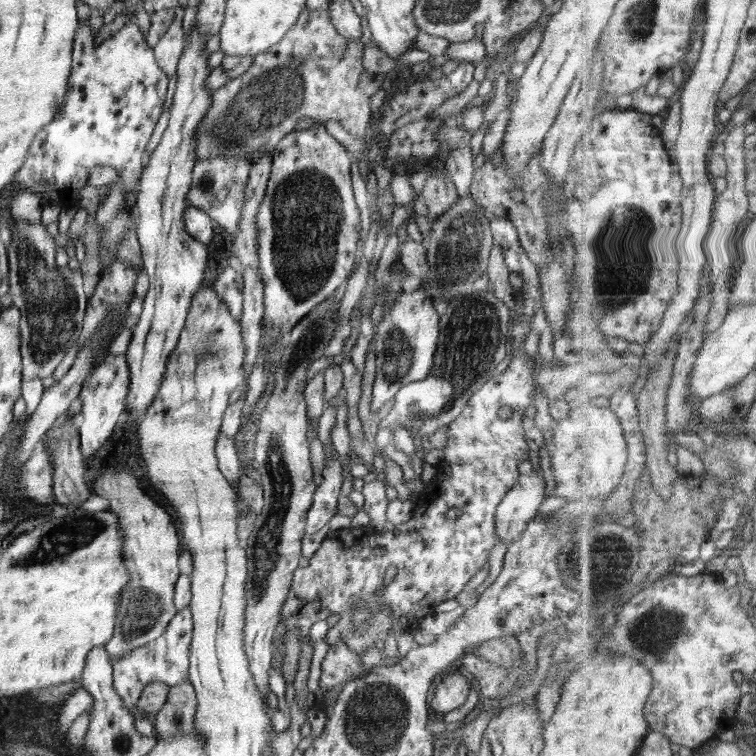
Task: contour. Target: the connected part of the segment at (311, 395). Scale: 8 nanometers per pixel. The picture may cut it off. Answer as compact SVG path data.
M321 371L310 379L305 388L305 401L307 404L307 440L309 448L315 455L311 462L316 467L324 467L324 448L318 439L318 420L326 408L324 402L324 374Z

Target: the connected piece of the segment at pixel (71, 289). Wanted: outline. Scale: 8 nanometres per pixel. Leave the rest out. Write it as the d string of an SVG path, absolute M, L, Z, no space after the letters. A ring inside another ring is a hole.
M18 220L17 231L12 232L9 253L9 294L13 306L21 312L20 352L22 381L52 376L66 352L81 334L83 316L87 310L82 272L70 270L68 265L56 265L56 242L46 232L44 225L32 225L27 220Z

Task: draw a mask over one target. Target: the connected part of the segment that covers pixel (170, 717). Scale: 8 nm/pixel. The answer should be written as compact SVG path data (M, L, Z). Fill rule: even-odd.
M186 678L182 684L169 687L167 702L152 718L155 735L166 739L186 735L193 730L197 696L193 684Z

